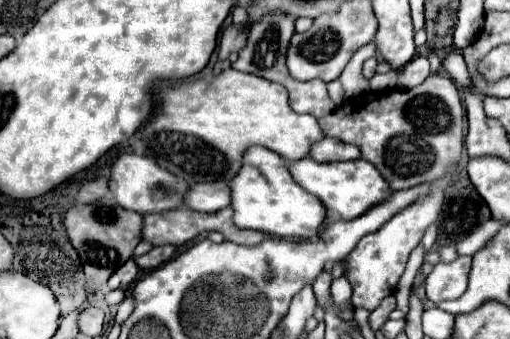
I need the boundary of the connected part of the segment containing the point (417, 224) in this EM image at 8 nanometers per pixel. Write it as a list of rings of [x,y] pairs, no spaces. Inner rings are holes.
[[[441,183],[433,185],[425,197],[419,197],[417,201],[413,201],[405,209],[401,209],[395,217],[391,217],[375,233],[365,235],[357,243],[357,247],[347,255],[345,277],[353,285],[353,305],[355,307],[375,309],[383,297],[395,293],[395,287],[405,271],[409,253],[419,245],[427,227],[439,219],[443,199],[445,199],[445,185],[441,185]]]

